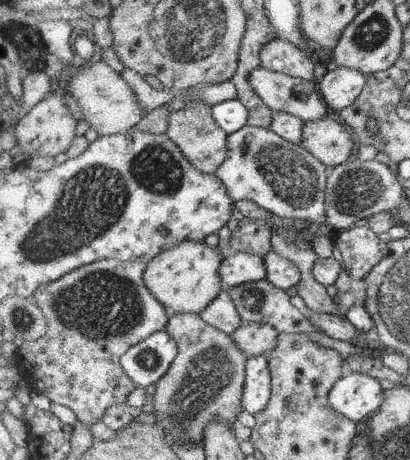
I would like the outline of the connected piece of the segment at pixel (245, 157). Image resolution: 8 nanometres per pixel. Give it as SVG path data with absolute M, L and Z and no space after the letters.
M245 125L229 134L227 156L217 175L225 182L234 202L251 199L279 218L327 229L326 165L303 145L287 141L270 127Z

